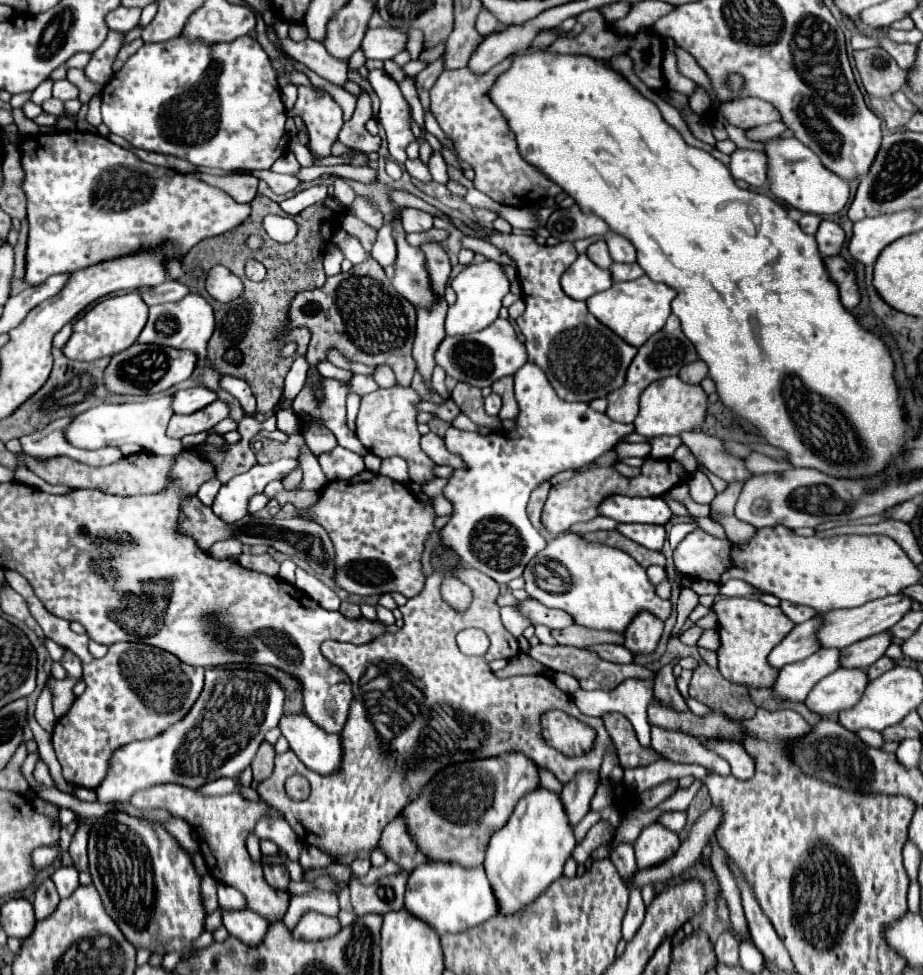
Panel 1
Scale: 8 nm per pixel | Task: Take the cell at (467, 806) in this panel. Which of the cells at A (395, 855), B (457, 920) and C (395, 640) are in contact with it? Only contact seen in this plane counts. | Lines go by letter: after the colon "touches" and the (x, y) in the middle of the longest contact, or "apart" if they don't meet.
A: touches (412, 838)
B: touches (454, 862)
C: touches (470, 759)

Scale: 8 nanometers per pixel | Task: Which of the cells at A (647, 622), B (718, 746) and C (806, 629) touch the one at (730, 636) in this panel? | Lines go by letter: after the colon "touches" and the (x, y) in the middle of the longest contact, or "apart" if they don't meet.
A: apart
B: apart
C: touches (775, 646)

